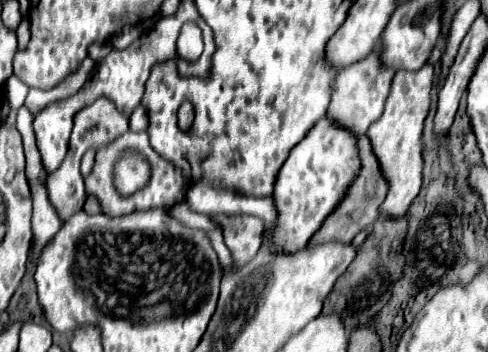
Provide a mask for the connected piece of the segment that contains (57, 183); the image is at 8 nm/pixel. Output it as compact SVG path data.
M70 143L68 147L70 147L70 153L66 153L62 165L54 173L48 173L44 181L50 203L58 211L62 221L66 221L76 211L80 211L86 201L86 189L80 175L80 159L84 153L74 153Z

